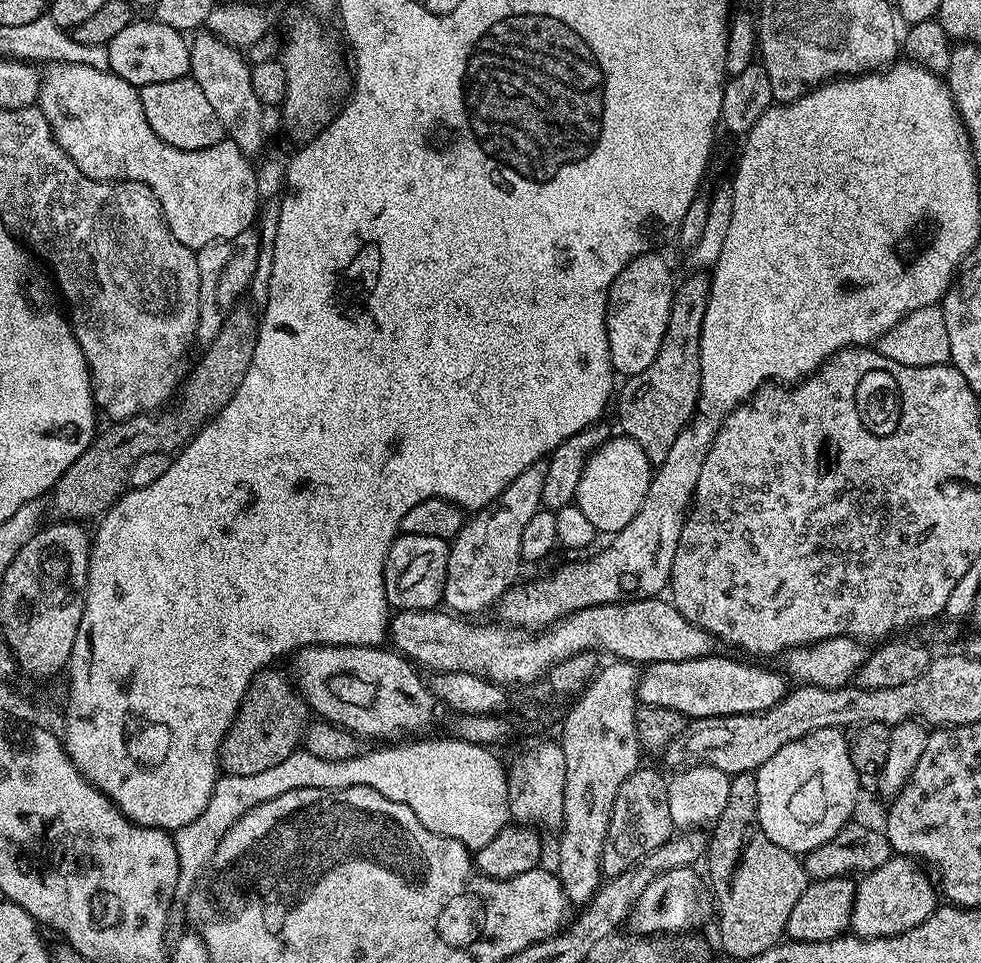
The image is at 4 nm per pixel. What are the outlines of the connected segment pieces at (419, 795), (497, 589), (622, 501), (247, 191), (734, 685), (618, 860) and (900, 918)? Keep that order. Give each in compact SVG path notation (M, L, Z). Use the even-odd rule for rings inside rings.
M451 739L420 740L417 744L400 744L397 748L376 746L373 752L364 750L359 756L345 760L323 760L306 750L297 750L290 758L278 762L278 766L270 766L270 770L258 774L221 775L202 814L198 814L194 822L175 829L179 883L191 886L201 879L218 842L242 814L270 798L303 788L338 790L346 786L366 786L382 794L382 798L390 798L390 802L410 806L426 830L454 838L469 850L486 846L510 820L508 773L491 747Z
M541 462L522 470L494 502L490 502L485 508L477 508L465 519L462 530L456 539L451 541L448 550L448 573L446 574L446 586L444 587L443 607L453 614L472 614L468 612L484 612L488 607L499 601L502 593L513 584L517 583L522 567L520 551L522 550L522 529L526 522L534 518L534 514L541 511L542 482L546 478L547 463Z
M623 434L613 435L600 448L592 453L582 470L582 478L578 478L578 490L574 503L594 522L597 533L615 534L622 531L638 514L646 494L650 490L650 482L654 475L654 465L642 454L642 446L628 439Z
M49 63L45 68L48 69L43 69L40 77L40 113L46 118L58 146L62 146L64 153L71 158L74 166L78 166L78 170L82 170L82 174L92 180L137 180L150 186L164 208L164 221L174 238L193 250L229 240L253 227L258 216L258 205L261 203L256 192L257 169L253 161L242 154L242 150L238 150L235 142L222 138L214 146L202 150L175 148L162 142L162 138L158 138L158 134L150 130L138 88L130 82L109 70L85 64Z
M720 655L647 665L638 685L639 703L678 710L685 718L697 720L711 716L765 712L788 695L790 684L783 671L775 672L772 668L759 668L756 664L743 664L740 660Z
M641 766L634 774L630 774L630 778L626 778L626 782L622 782L622 790L618 790L618 798L614 798L614 814L610 814L608 840L604 843L600 859L603 875L611 878L623 872L628 873L644 856L673 836L668 780L660 777L654 769Z
M893 855L881 868L867 873L857 883L851 931L865 940L902 934L936 911L936 896L938 900L938 888L933 877L917 861L907 856Z

